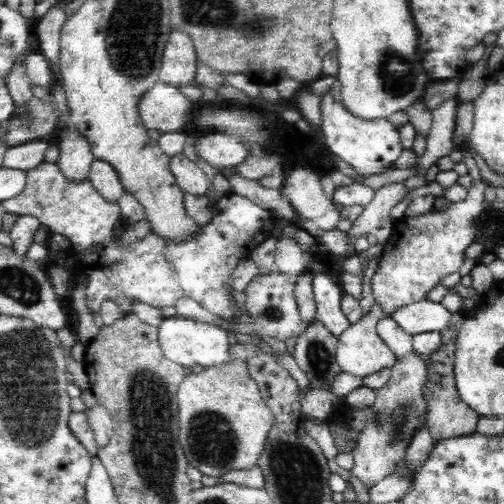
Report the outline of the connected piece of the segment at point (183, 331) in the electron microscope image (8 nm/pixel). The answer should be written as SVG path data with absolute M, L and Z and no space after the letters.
M178 316L163 317L158 329L158 340L162 354L172 362L185 366L212 366L223 364L224 361L233 360L230 355L231 344L226 329L213 324L202 323L192 319Z

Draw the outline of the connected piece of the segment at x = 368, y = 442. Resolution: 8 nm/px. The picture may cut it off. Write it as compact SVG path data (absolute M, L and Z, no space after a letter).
M410 350L391 366L390 380L376 392L372 404L374 416L372 422L358 434L357 446L352 450L353 474L366 488L372 488L386 478L402 462L415 430L425 423L426 399L423 397L423 386L427 377L427 364L415 350Z

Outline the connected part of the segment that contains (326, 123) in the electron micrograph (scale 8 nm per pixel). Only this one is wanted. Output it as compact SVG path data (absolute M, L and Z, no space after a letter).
M329 91L321 97L320 119L322 128L318 130L324 137L328 151L352 166L357 175L370 177L396 169L397 160L401 158L404 149L401 133L387 119L359 121L343 107L342 101L337 102Z

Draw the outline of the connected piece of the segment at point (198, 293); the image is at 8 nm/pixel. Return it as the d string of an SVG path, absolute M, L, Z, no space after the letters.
M230 193L218 200L212 211L212 218L207 225L200 227L198 238L192 238L188 242L183 242L176 247L174 242L166 241L167 258L169 262L173 262L176 267L178 281L181 288L184 289L185 296L192 297L198 304L201 304L208 312L214 316L223 313L226 309L226 295L222 294L222 287L219 282L229 273L229 280L232 280L232 272L238 265L240 260L251 253L261 244L263 240L273 236L274 224L276 224L277 216L273 211L266 210L253 201Z

